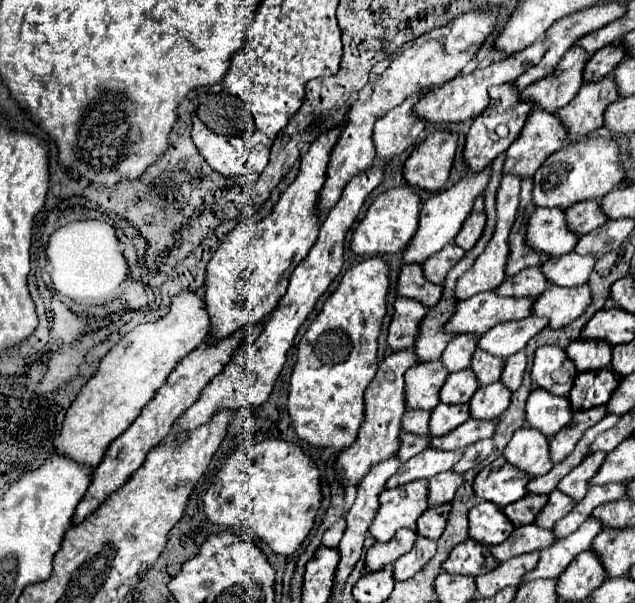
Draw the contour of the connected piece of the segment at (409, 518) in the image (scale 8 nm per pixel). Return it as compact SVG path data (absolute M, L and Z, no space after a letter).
M414 480L404 486L384 490L380 494L380 508L370 524L370 534L376 542L388 542L400 528L416 528L416 520L428 508L428 482Z

